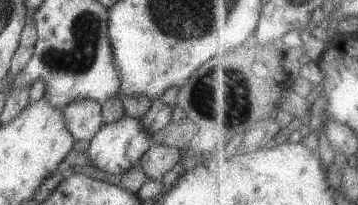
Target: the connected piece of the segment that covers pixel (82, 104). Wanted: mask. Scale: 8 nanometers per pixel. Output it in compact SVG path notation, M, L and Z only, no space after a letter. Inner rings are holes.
M90 98L71 101L63 112L68 131L75 140L91 140L105 123L101 103Z

